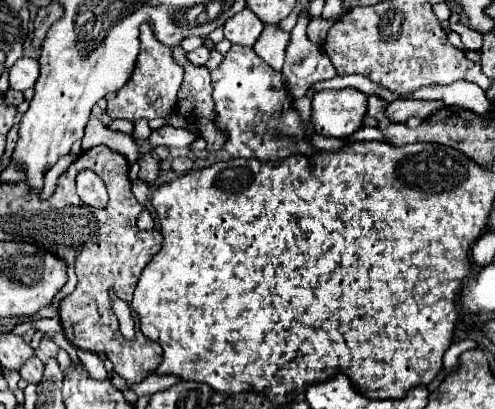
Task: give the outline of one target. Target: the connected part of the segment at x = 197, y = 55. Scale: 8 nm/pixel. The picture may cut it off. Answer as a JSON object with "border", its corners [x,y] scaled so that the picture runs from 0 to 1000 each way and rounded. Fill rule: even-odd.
{"border":[[[404,112],[404,117],[396,117],[396,122],[388,122],[388,127],[380,132],[380,147],[384,147],[388,156],[396,156],[396,161],[408,161],[408,156],[420,152],[424,127],[428,127],[428,122],[424,122],[420,112]]]}

